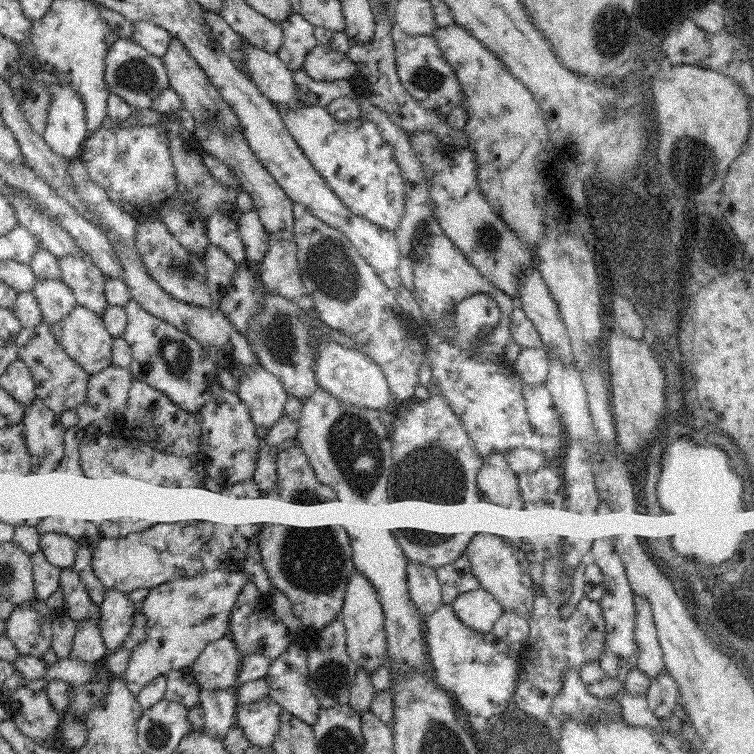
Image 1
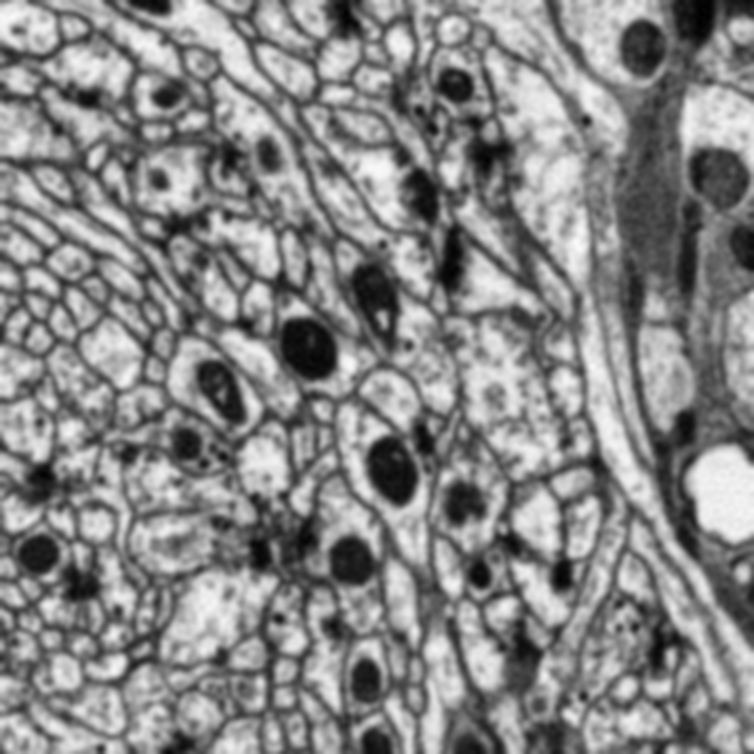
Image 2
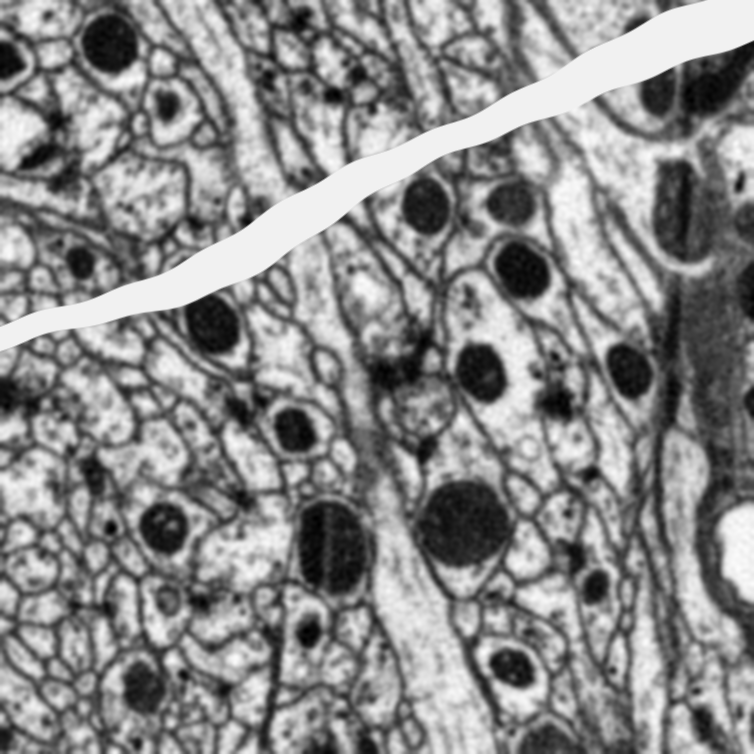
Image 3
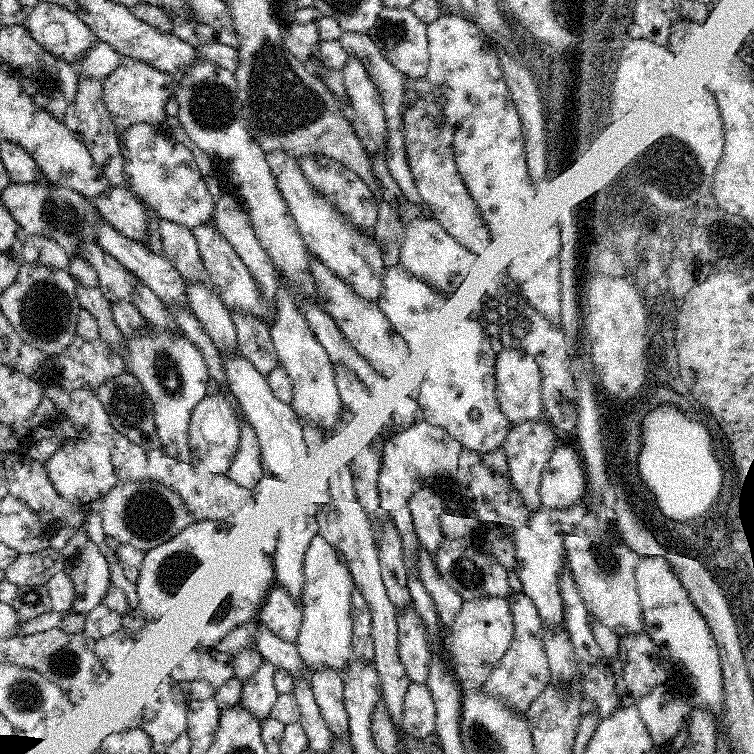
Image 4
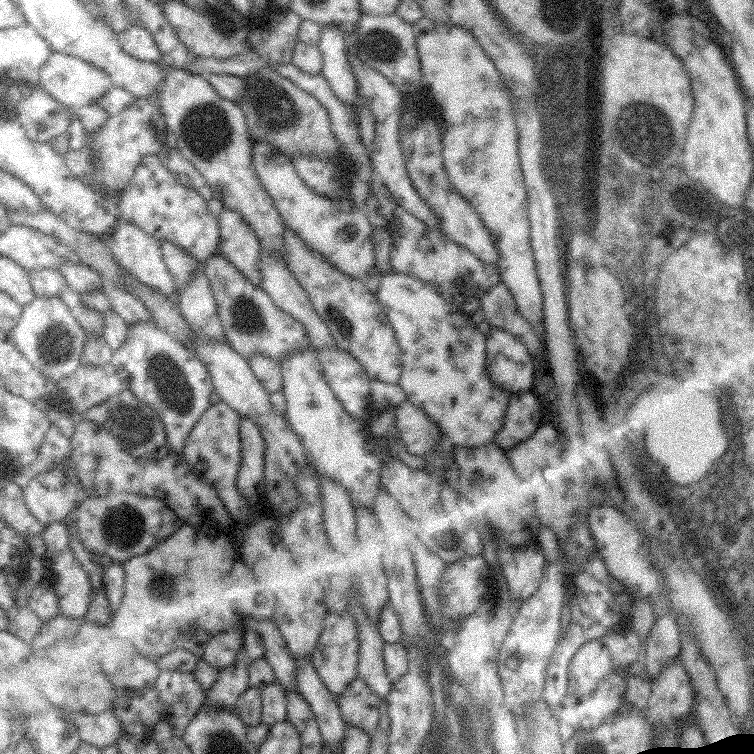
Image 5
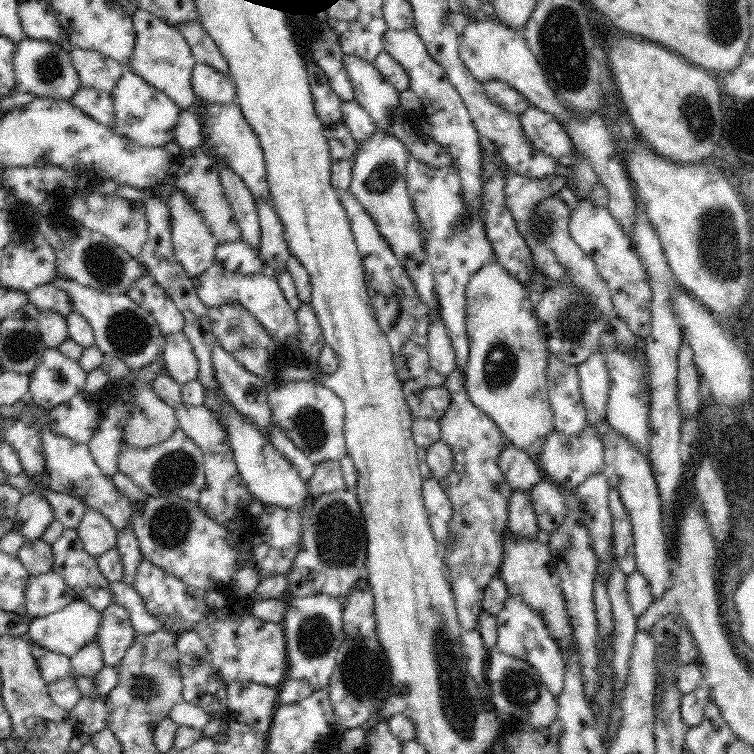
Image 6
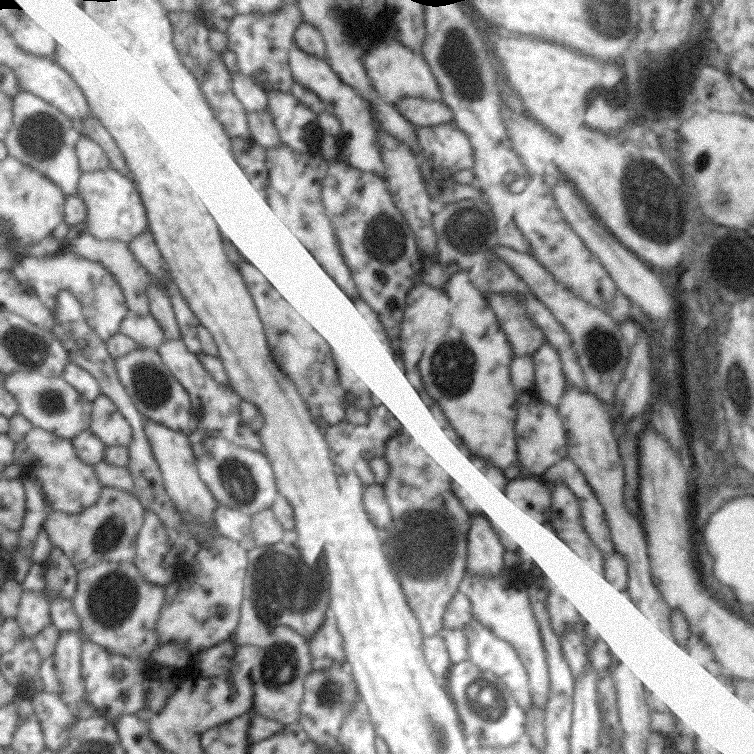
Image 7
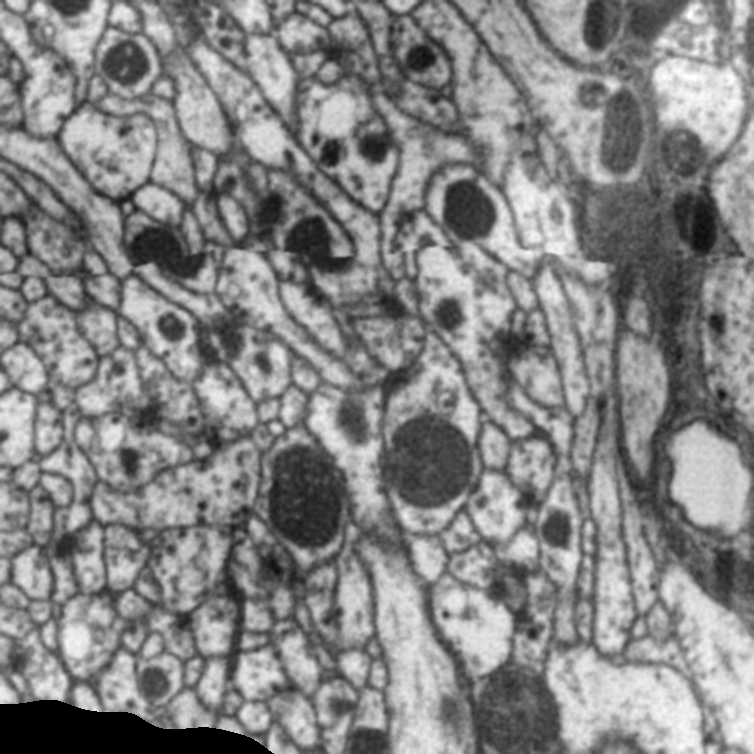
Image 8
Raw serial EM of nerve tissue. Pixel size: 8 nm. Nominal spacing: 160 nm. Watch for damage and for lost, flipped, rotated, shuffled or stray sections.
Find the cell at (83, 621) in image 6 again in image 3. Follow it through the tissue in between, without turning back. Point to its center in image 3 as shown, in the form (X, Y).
(42, 641)

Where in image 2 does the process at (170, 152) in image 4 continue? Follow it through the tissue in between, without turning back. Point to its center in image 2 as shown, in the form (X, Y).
(256, 242)

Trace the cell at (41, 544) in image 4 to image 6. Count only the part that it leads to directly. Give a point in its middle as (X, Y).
(37, 556)

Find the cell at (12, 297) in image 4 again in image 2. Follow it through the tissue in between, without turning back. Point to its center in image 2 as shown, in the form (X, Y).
(110, 349)

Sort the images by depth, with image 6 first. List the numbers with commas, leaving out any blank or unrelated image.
6, 7, 3, 8, 1, 2, 5, 4

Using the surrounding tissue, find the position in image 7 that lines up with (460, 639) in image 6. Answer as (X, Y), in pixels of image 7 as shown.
(430, 650)

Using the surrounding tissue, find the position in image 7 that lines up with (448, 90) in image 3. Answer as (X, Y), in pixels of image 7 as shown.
(403, 149)

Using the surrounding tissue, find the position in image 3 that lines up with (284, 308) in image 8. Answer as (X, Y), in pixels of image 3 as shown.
(312, 380)

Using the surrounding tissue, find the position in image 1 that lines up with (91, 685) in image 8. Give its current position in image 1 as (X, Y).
(99, 740)

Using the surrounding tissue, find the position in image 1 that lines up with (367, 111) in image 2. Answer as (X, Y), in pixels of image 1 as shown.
(323, 101)

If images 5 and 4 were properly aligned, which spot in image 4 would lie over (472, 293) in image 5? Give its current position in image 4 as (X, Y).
(500, 310)

